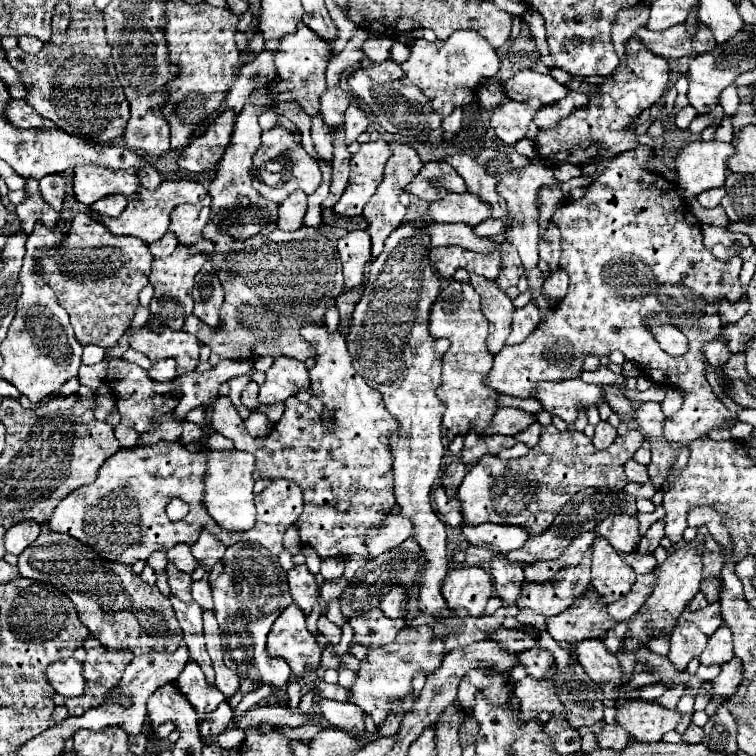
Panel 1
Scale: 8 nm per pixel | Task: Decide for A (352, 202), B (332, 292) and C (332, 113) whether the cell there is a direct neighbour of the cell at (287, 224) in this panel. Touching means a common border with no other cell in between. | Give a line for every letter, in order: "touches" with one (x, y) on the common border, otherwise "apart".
A: apart
B: touches (289, 231)
C: apart

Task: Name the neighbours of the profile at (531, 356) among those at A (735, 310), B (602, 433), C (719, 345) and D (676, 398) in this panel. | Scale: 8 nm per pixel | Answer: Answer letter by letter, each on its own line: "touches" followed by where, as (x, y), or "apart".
A: touches (728, 301)
B: apart
C: touches (706, 345)
D: touches (682, 399)

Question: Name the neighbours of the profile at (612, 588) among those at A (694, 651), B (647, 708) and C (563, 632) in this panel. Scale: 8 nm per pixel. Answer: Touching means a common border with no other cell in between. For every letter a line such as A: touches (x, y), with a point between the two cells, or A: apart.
A: apart
B: apart
C: touches (602, 597)

